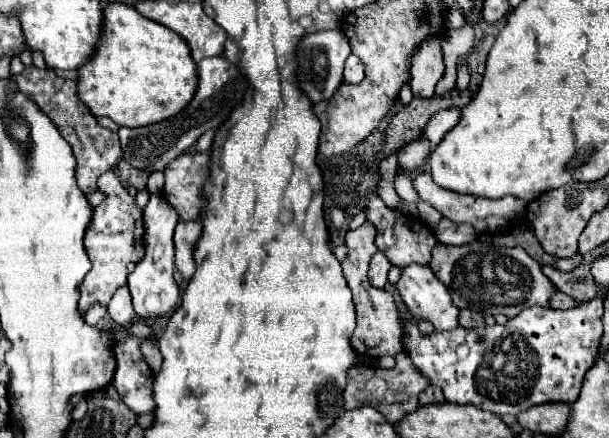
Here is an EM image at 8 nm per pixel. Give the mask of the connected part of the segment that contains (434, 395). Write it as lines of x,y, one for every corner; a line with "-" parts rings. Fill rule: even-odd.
429,386
425,388
421,394
419,394
419,404
425,406
425,404
437,404
437,402
443,402
443,392
441,388
435,388
435,386

